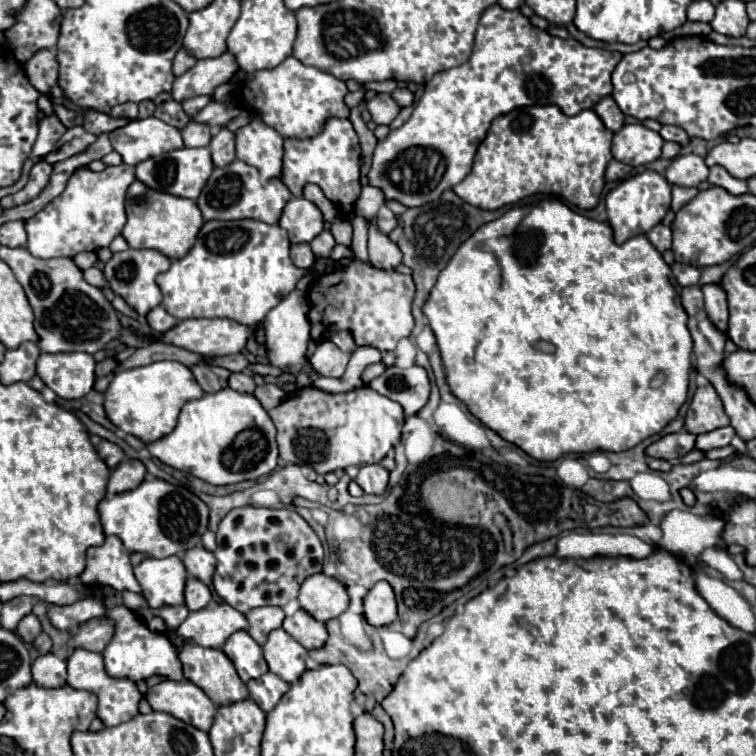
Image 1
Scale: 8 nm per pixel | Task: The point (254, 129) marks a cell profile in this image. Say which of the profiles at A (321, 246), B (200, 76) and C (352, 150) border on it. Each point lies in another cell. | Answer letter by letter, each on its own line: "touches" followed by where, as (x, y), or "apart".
A: apart
B: apart
C: touches (282, 158)

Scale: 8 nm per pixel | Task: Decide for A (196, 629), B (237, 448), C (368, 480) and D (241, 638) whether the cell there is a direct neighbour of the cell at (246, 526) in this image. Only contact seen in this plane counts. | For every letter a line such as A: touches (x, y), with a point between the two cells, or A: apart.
A: touches (234, 608)
B: apart
C: apart
D: apart

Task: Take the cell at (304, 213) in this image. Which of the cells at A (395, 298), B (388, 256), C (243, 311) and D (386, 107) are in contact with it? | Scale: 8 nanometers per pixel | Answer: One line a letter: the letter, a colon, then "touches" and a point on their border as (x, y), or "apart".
A: apart
B: apart
C: touches (285, 232)
D: apart

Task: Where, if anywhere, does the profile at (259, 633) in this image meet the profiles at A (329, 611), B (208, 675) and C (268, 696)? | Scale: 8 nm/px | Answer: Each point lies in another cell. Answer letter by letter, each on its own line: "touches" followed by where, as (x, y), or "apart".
A: apart
B: apart
C: apart

